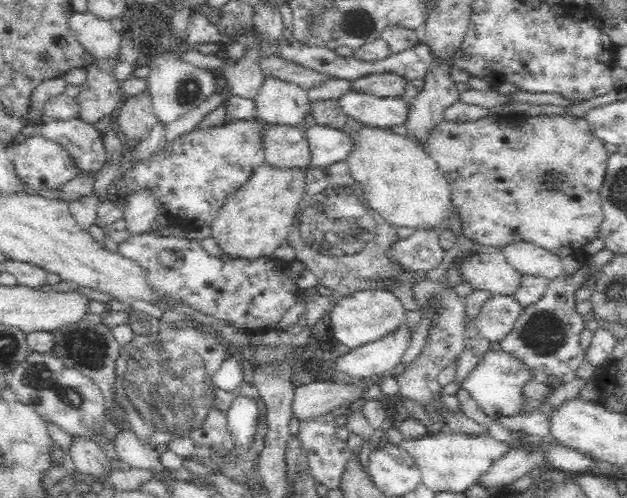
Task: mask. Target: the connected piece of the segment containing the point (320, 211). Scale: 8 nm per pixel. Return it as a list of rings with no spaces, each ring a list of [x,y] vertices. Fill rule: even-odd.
[[[338,161],[325,167],[316,167],[305,172],[305,186],[302,198],[295,212],[295,222],[288,233],[286,242],[295,250],[295,260],[301,262],[308,270],[318,277],[318,284],[334,290],[335,294],[346,296],[353,292],[366,289],[386,288],[402,301],[406,311],[420,311],[422,305],[416,299],[414,288],[418,282],[427,280],[426,272],[415,271],[410,267],[402,267],[390,255],[392,248],[400,240],[396,227],[384,220],[376,210],[370,210],[365,205],[361,185],[351,176],[344,161]],[[408,274],[408,280],[398,280]]]

